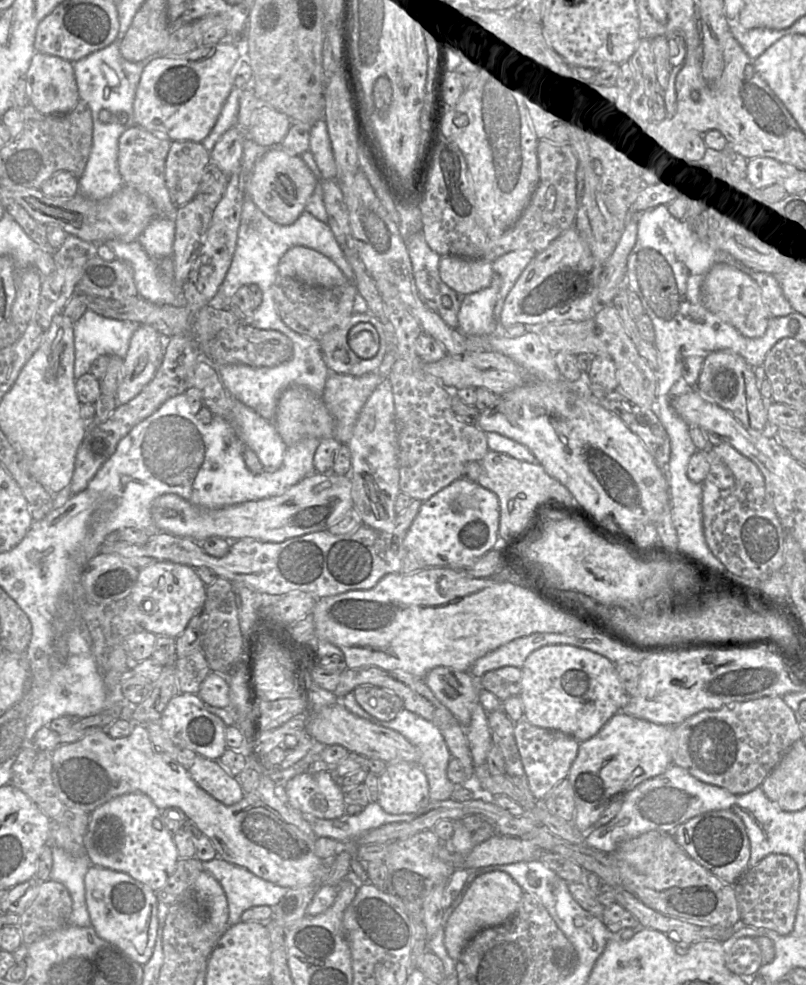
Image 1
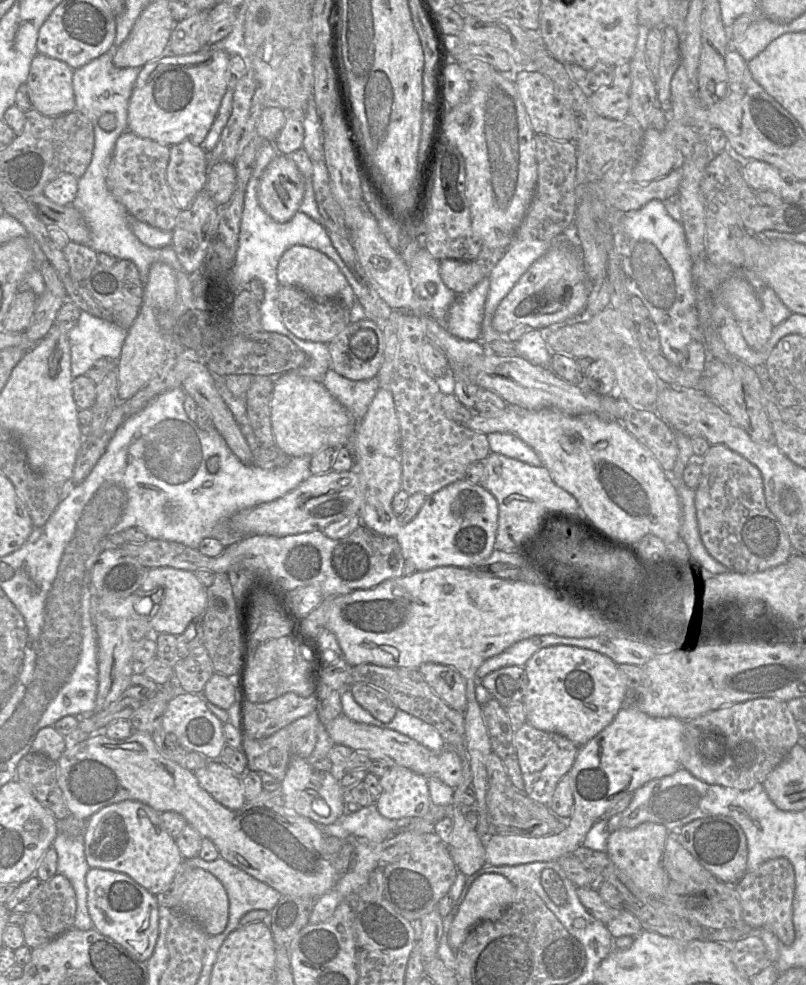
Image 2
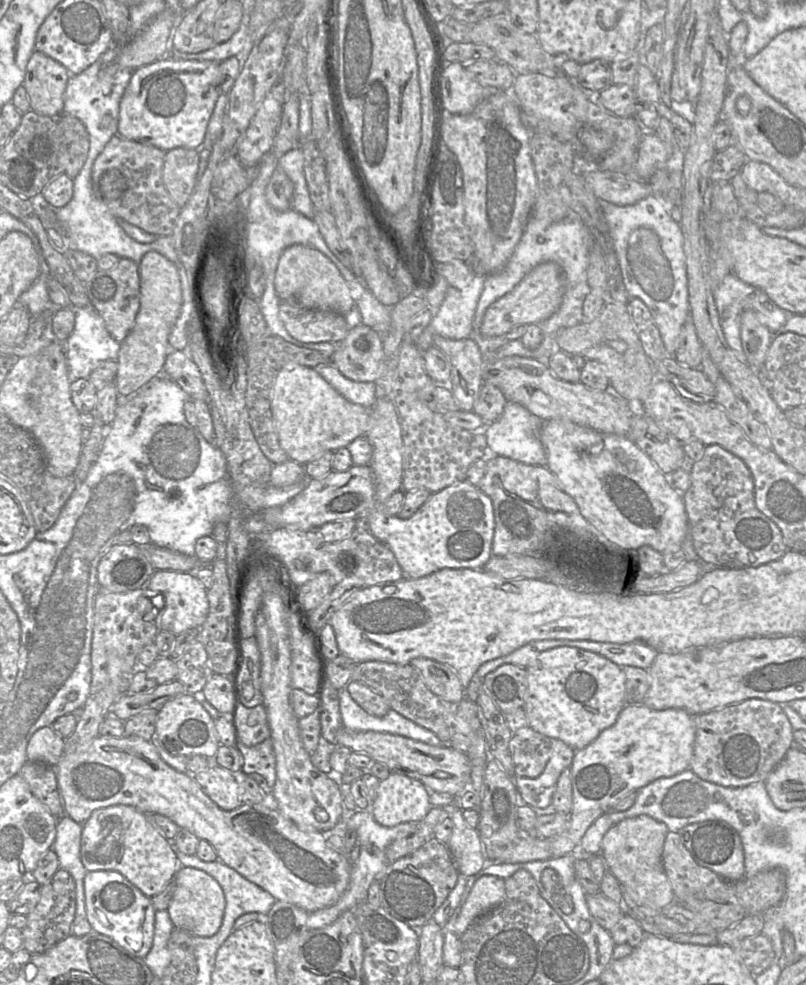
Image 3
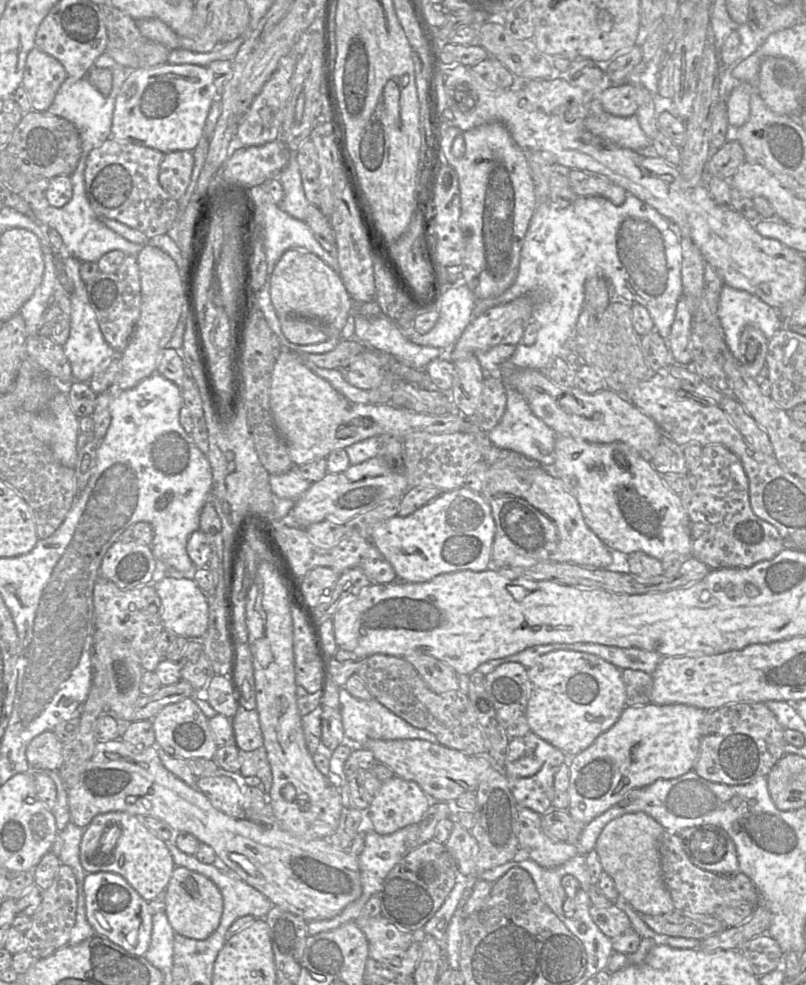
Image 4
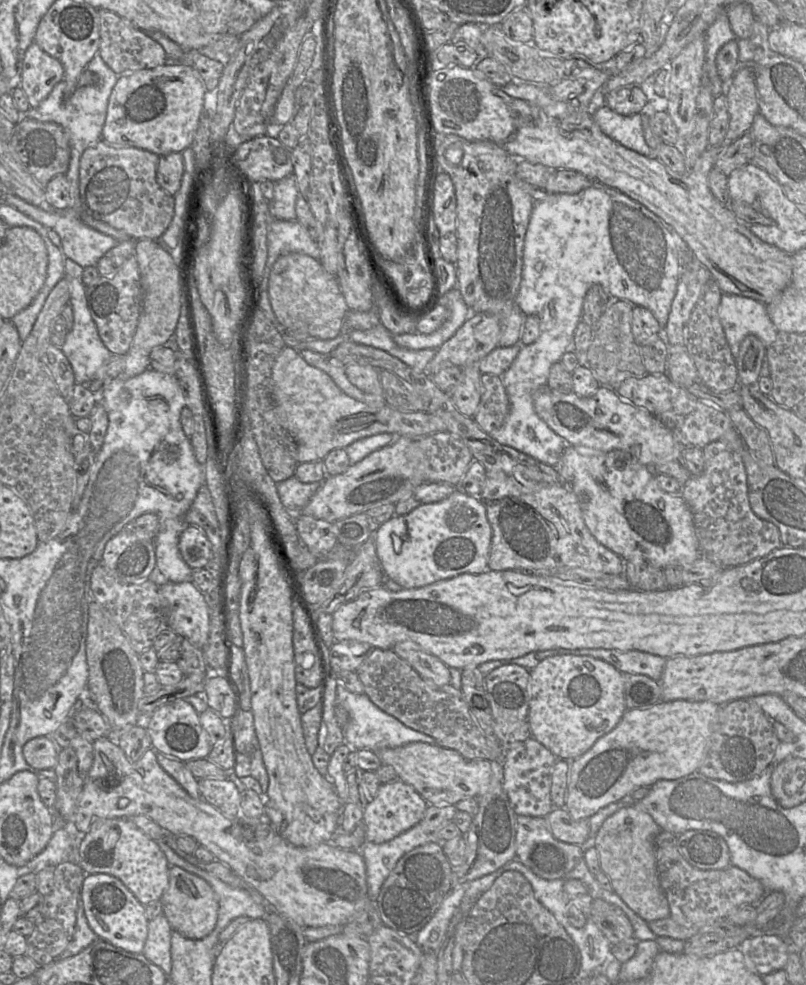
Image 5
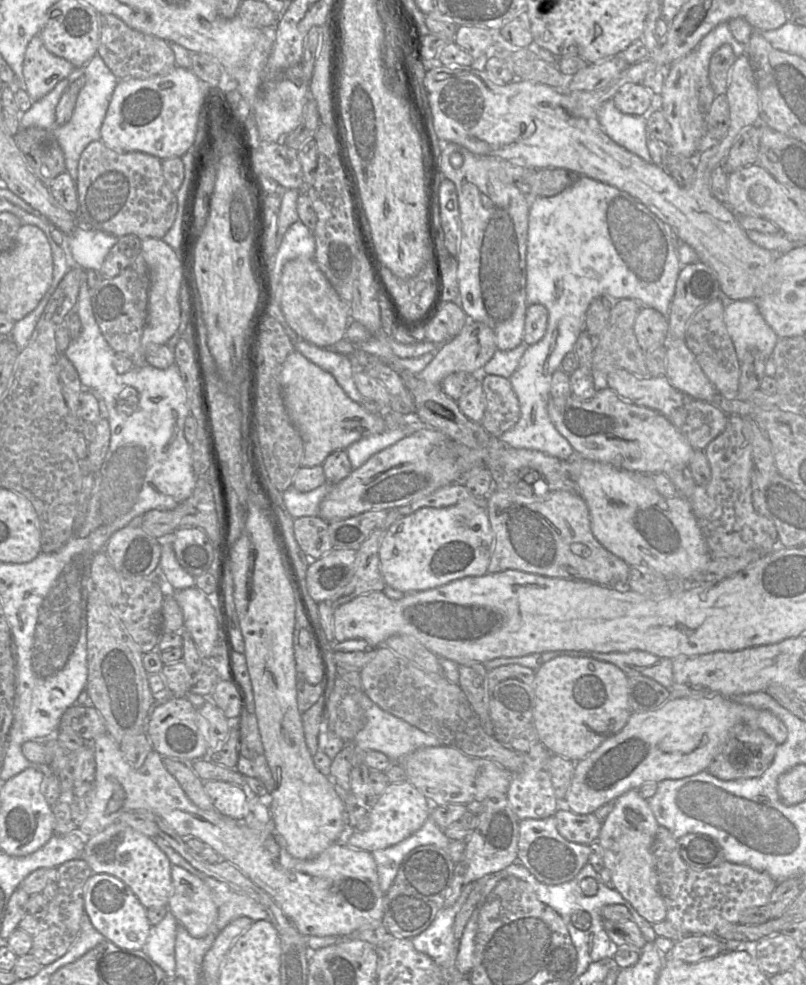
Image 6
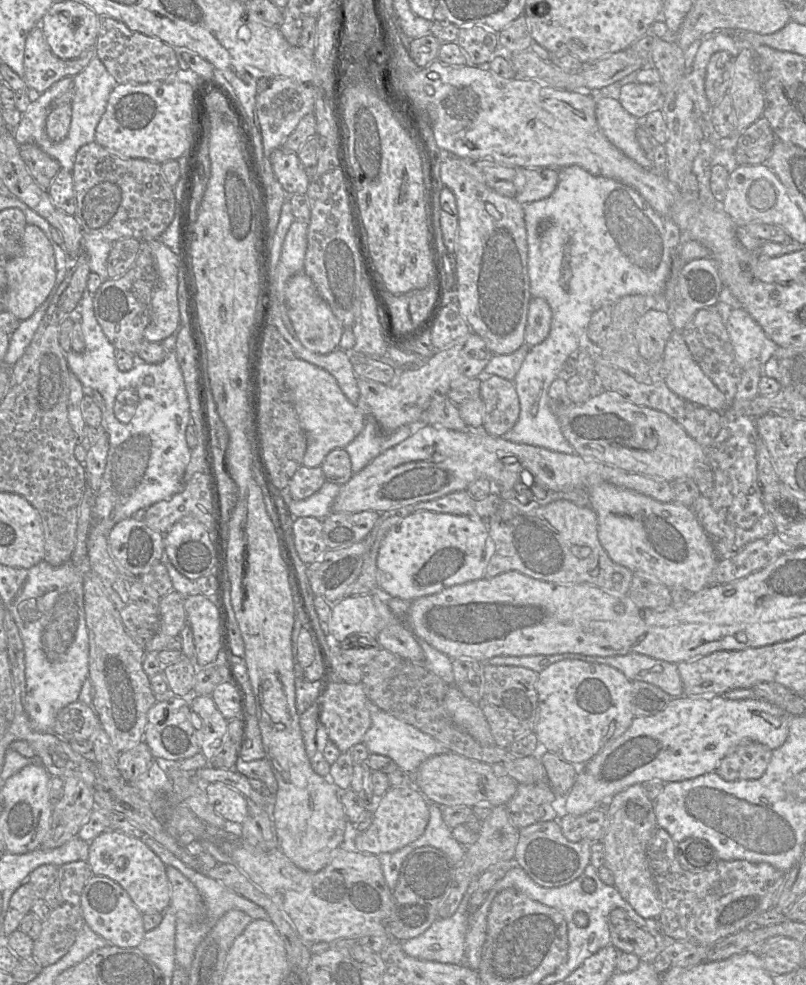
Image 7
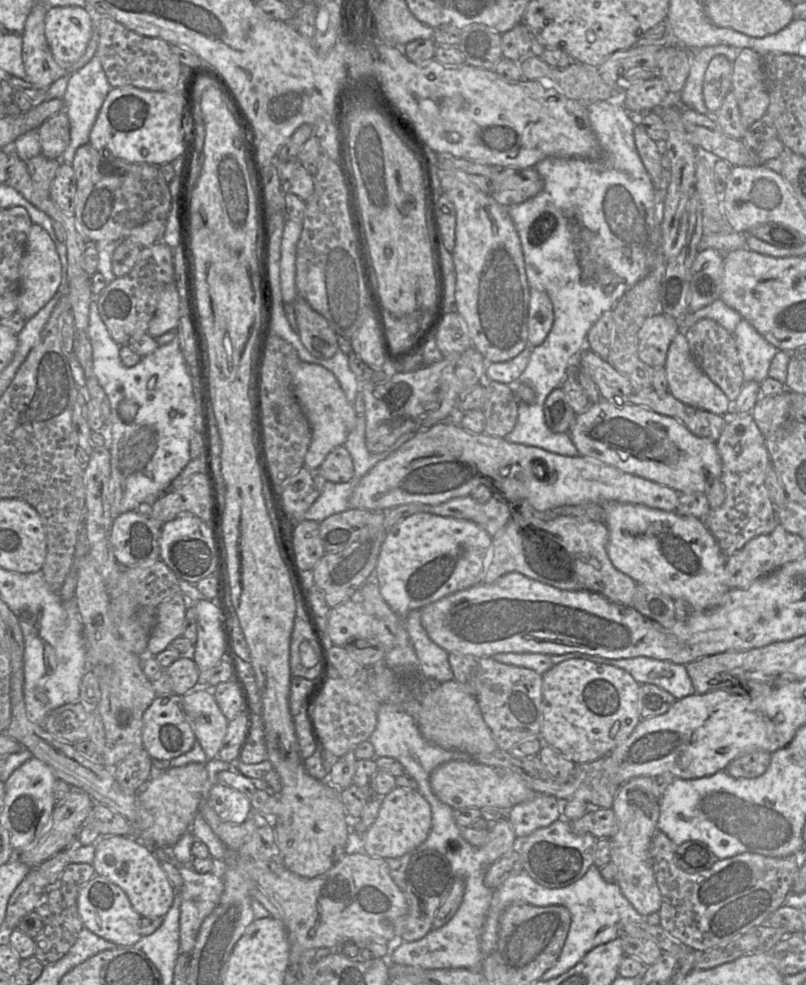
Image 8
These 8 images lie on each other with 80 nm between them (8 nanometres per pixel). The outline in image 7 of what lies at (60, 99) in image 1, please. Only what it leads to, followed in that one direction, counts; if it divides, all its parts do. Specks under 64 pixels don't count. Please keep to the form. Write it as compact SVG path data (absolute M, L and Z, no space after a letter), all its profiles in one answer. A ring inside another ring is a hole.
M41 26L35 27L27 36L24 51L24 81L29 92L33 95L40 95L59 80L76 76L90 63L90 61L83 63L83 60L85 60L85 53L73 60L63 60L56 57L45 40Z

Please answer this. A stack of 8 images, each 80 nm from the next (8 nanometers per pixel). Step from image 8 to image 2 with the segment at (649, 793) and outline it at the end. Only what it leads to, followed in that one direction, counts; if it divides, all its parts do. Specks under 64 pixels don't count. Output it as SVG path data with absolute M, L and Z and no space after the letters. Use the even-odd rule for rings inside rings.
M644 822L632 829L612 832L607 839L606 853L614 865L624 872L637 888L645 893L663 899L670 878L663 867L663 854L668 829L661 824Z

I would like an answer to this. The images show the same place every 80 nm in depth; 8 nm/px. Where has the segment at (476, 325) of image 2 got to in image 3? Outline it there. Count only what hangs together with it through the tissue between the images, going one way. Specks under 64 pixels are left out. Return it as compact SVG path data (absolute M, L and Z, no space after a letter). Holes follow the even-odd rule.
M476 275L464 288L449 286L446 296L437 311L433 312L430 324L416 339L422 349L432 346L434 335L460 340L471 336L472 322L477 303L484 287L486 275Z

